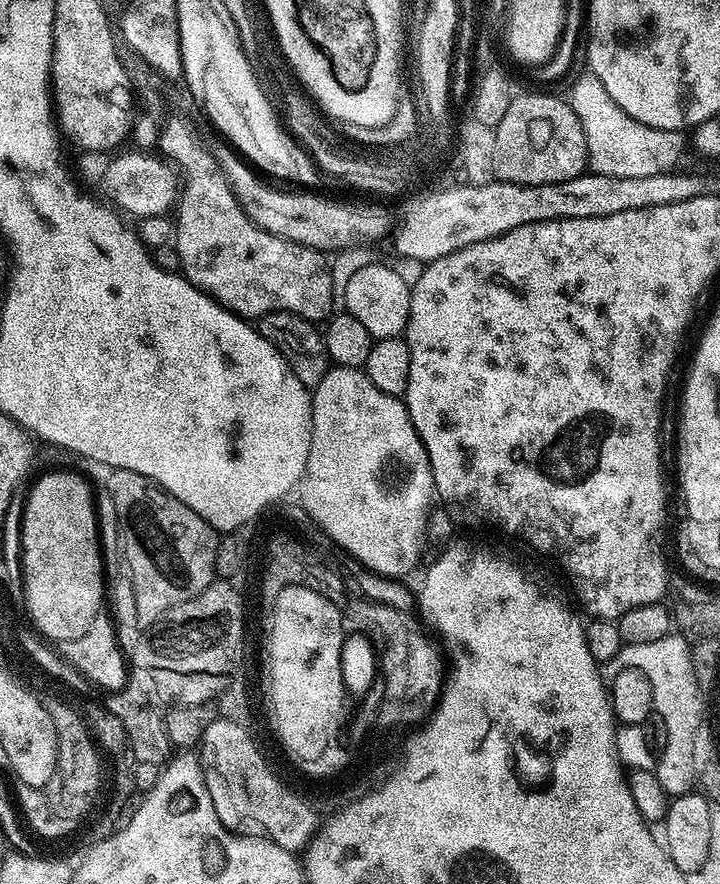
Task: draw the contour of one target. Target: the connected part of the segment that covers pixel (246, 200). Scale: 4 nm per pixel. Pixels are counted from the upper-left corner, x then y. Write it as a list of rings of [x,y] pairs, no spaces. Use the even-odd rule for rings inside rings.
[[[220,142],[217,148],[211,149],[212,157],[220,164],[220,170],[228,179],[232,193],[236,195],[237,202],[250,219],[256,223],[257,228],[266,230],[278,238],[286,238],[290,242],[298,242],[307,248],[315,248],[317,252],[335,254],[344,248],[367,248],[376,246],[376,243],[388,232],[390,217],[382,214],[382,210],[375,203],[372,204],[343,204],[340,200],[327,200],[324,196],[315,196],[312,190],[292,190],[296,192],[279,192],[268,184],[263,184],[261,177],[241,157],[235,148],[227,143]]]

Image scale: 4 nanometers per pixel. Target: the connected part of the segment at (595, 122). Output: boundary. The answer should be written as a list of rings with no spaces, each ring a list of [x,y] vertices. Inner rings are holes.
[[[595,78],[580,80],[572,88],[570,103],[582,130],[586,134],[588,147],[588,168],[598,175],[615,177],[649,177],[673,171],[684,152],[683,131],[658,130],[646,126],[642,121],[630,118],[606,92],[606,86]]]

